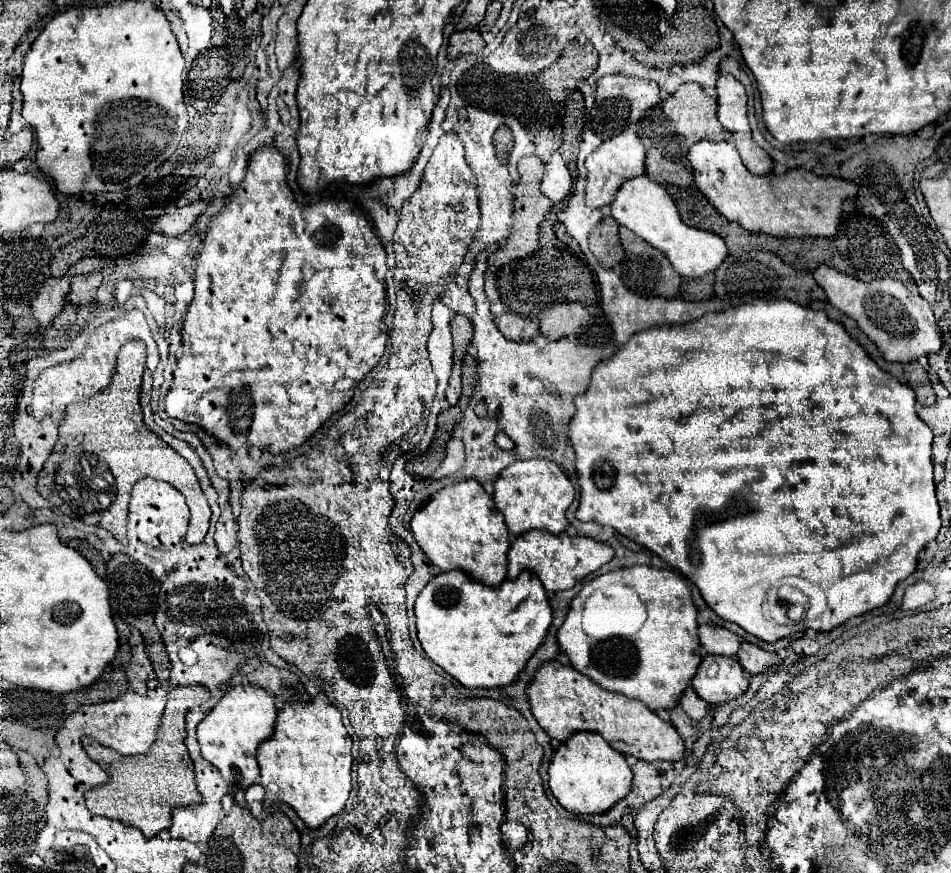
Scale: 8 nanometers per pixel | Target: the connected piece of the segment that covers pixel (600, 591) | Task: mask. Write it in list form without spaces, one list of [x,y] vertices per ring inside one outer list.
[[[647,565],[617,569],[589,581],[571,601],[571,609],[557,633],[557,641],[579,673],[587,675],[607,691],[645,703],[651,711],[671,711],[677,707],[683,691],[689,687],[703,661],[697,633],[697,607],[687,581],[675,571],[653,569]]]

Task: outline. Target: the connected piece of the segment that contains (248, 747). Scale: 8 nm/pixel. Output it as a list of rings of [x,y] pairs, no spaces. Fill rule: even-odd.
[[[237,685],[229,689],[219,703],[205,715],[205,719],[197,727],[197,739],[201,745],[201,755],[213,763],[225,781],[235,789],[247,789],[259,777],[257,765],[257,747],[259,743],[273,737],[273,727],[277,719],[275,697],[269,695],[261,687],[253,685]],[[235,783],[235,785],[233,785]]]

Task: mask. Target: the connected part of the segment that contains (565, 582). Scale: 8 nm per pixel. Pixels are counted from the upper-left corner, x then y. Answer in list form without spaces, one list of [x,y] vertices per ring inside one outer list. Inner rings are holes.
[[[527,531],[513,539],[513,545],[507,555],[507,579],[513,581],[513,577],[517,577],[523,569],[531,569],[541,579],[547,591],[557,593],[571,589],[577,581],[591,575],[611,559],[613,559],[613,549],[591,537],[579,537],[567,533],[551,535],[549,531]]]

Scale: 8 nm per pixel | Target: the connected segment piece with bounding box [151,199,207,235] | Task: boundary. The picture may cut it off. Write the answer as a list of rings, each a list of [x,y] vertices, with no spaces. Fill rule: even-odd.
[[[193,201],[193,203],[177,203],[167,209],[165,215],[161,215],[153,223],[153,231],[163,235],[181,235],[191,229],[191,225],[199,219],[199,215],[207,209],[207,201]]]

